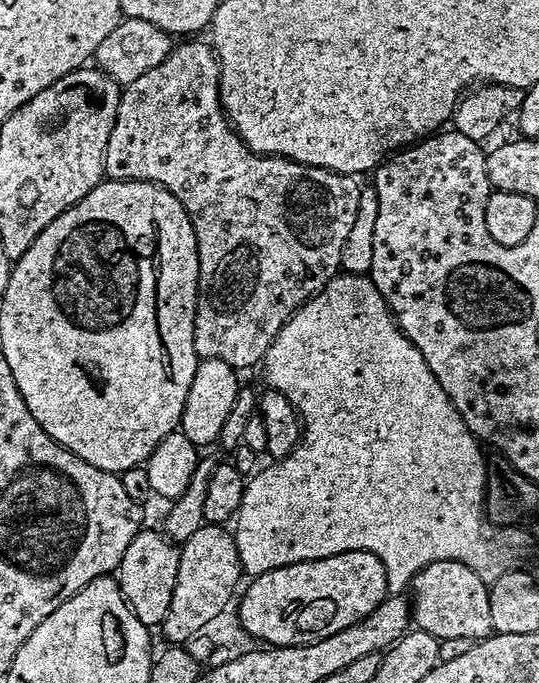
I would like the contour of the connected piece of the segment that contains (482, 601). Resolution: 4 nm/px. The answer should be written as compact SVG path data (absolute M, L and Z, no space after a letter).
M447 560L426 566L410 585L410 607L415 627L439 641L446 638L470 638L474 642L485 640L493 635L489 587L489 581L474 574L474 570L462 562Z

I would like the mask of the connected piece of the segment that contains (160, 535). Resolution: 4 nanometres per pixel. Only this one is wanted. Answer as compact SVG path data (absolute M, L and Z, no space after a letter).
M141 530L134 542L126 546L118 569L118 583L124 600L138 618L138 622L149 626L163 625L166 610L170 610L170 598L174 598L174 582L178 578L180 548L164 535L163 531Z

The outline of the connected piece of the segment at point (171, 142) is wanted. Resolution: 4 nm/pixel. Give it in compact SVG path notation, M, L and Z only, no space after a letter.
M192 38L169 51L162 62L158 62L142 78L130 82L120 93L120 105L114 122L114 130L110 130L110 142L106 146L104 174L109 180L141 180L162 186L186 210L192 223L196 249L198 250L198 282L196 283L196 317L194 318L194 350L200 360L218 358L218 362L226 362L237 370L248 368L251 364L259 365L264 359L270 342L282 330L282 326L302 307L309 298L324 289L325 284L341 271L340 259L342 246L346 246L346 237L354 227L354 217L358 214L358 198L361 181L356 176L347 176L344 172L331 172L325 168L315 168L287 160L284 156L262 156L250 150L243 138L236 133L228 120L224 107L220 104L220 63L211 43L199 44L199 39Z

